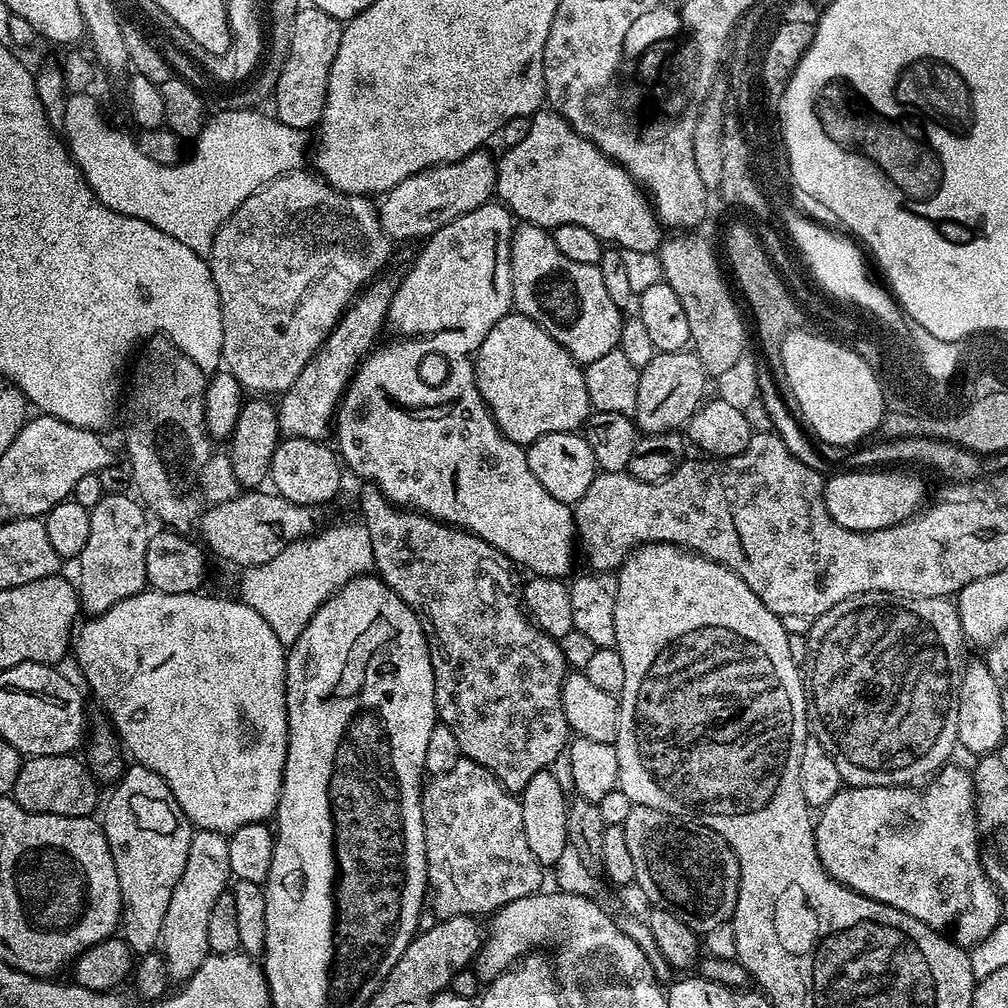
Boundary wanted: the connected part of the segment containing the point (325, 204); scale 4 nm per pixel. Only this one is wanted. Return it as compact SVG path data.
M297 170L288 172L284 176L278 177L277 180L271 180L265 188L259 188L253 196L246 198L234 214L218 230L218 234L212 243L212 254L210 257L210 267L212 277L218 286L218 298L222 306L222 350L224 351L223 363L227 371L232 373L232 377L240 383L241 389L250 391L252 394L283 394L302 374L302 366L310 362L310 358L322 346L324 339L334 330L334 326L340 321L340 316L348 305L376 279L378 273L388 264L388 259L392 256L393 241L380 229L380 213L375 203L371 204L368 196L347 196L344 192L338 192L335 188L323 180L319 175L311 171Z

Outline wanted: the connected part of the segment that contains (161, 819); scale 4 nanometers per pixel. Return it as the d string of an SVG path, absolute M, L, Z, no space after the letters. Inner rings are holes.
M133 763L125 767L113 788L116 789L109 796L107 793L103 805L102 823L114 858L114 870L118 870L122 909L118 932L133 954L155 952L174 886L178 886L178 878L186 870L194 826L182 814L182 806L178 806L170 786L146 766Z

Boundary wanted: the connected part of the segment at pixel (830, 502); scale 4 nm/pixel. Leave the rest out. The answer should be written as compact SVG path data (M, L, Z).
M843 470L837 476L828 476L824 481L824 502L830 518L838 526L846 526L855 532L869 532L879 528L893 528L896 524L908 520L921 511L924 500L924 484L908 472L890 472L894 470Z

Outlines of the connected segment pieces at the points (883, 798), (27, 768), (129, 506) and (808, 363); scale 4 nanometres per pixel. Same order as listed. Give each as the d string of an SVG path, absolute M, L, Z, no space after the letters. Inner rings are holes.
M952 767L941 768L935 779L925 783L921 788L916 786L902 788L887 788L886 786L841 787L840 792L834 794L834 798L830 798L827 806L819 809L818 815L815 817L816 849L822 866L833 880L837 880L852 892L858 893L859 896L876 900L880 904L896 908L899 912L905 912L914 918L918 918L927 928L932 928L936 932L943 932L953 944L958 944L965 950L971 950L973 946L985 940L996 929L997 924L1001 923L1002 913L1000 896L997 894L996 888L988 881L988 875L984 873L984 868L980 865L981 841L978 839L976 826L976 785L973 773L969 769L967 772L964 768Z
M69 754L67 756L30 756L27 757L21 763L20 769L18 770L18 778L14 782L14 786L11 790L11 797L13 800L16 800L18 802L18 806L20 808L26 809L28 812L41 812L42 814L62 814L63 816L92 816L93 813L95 813L96 803L97 808L98 805L101 803L102 800L102 792L100 796L100 788L101 785L98 783L95 776L93 776L92 772L88 769L87 763L83 759L79 760L79 755L76 754Z
M128 494L104 495L98 506L90 510L89 518L90 536L78 557L78 595L81 609L88 612L89 617L94 617L148 588L146 546L150 527L143 503Z
M787 336L784 365L788 380L792 380L795 407L812 427L815 439L837 446L856 446L868 440L864 432L880 420L880 392L876 392L871 370L864 368L855 354L836 344L824 344L823 338Z

